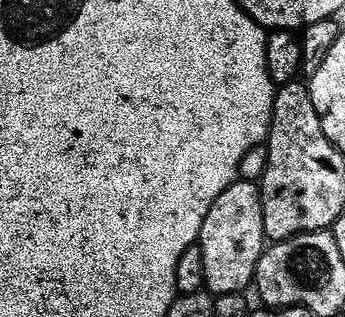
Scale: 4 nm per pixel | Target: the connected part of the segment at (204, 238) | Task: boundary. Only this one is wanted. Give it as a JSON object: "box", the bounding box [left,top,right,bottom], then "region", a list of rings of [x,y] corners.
{"box":[196,180,266,295],"region":[[[235,180],[212,200],[212,208],[208,208],[204,224],[200,224],[196,245],[200,248],[200,256],[204,256],[205,289],[211,295],[245,291],[245,286],[253,283],[256,264],[266,241],[259,183]]]}

